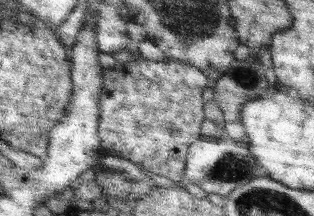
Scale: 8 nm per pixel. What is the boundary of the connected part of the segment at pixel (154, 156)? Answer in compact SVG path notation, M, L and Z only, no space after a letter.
M143 56L138 61L117 61L114 67L103 68L103 77L99 135L105 150L114 150L122 158L144 165L155 174L181 182L189 145L200 138L202 122L206 119L201 94L212 81L205 78L204 72L192 64L171 58L155 61Z

